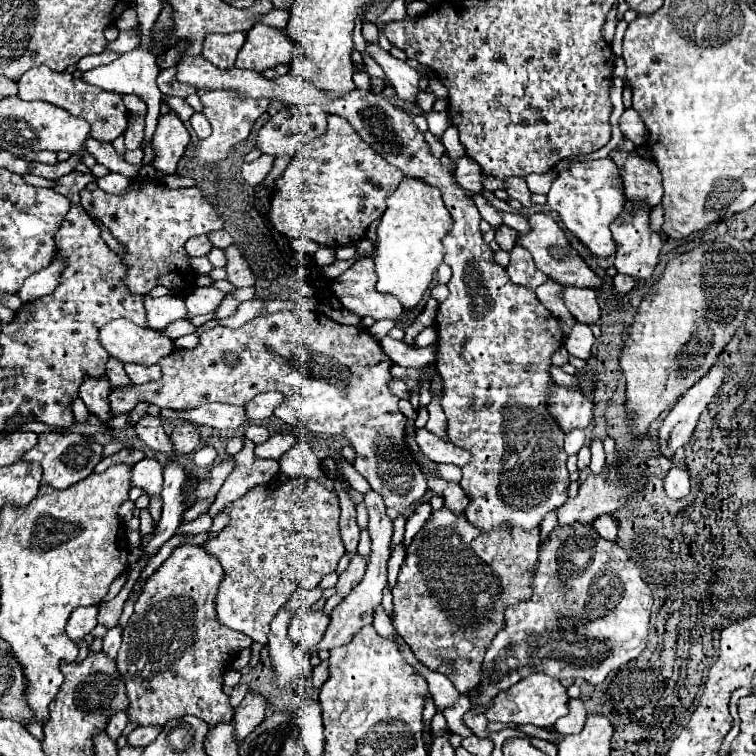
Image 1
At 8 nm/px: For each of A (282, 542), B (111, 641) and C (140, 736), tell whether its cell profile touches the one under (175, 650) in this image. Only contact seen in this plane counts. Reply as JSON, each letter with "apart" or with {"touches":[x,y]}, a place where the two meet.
{"A":{"touches":[217,594]},"B":{"touches":[121,643]},"C":{"touches":[151,725]}}

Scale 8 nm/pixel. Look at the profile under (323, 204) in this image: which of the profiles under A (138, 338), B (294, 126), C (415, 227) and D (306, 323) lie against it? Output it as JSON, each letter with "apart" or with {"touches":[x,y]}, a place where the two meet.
{"A":"apart","B":{"touches":[313,138]},"C":{"touches":[390,195]},"D":"apart"}

